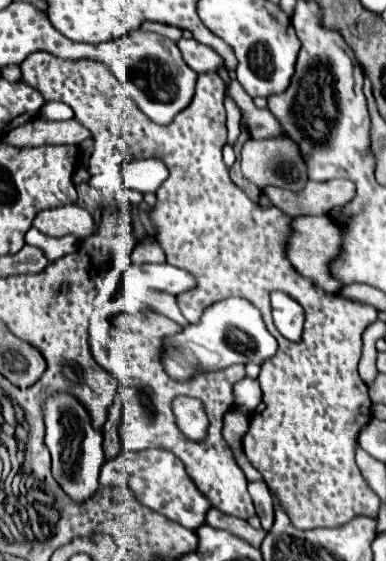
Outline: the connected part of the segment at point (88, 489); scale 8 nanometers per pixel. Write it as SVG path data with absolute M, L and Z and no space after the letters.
M54 392L44 402L44 424L46 424L46 446L52 454L52 474L64 488L64 492L76 500L84 502L98 490L98 472L104 464L102 454L102 432L94 430L90 424L88 410L70 394Z

